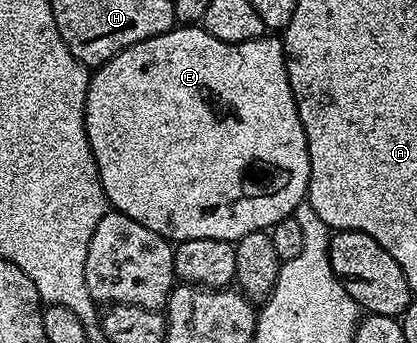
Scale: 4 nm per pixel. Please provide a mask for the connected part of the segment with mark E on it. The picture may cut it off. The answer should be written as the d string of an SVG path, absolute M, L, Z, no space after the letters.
M177 25L165 34L147 38L138 44L130 44L130 48L118 52L109 62L104 62L91 71L84 101L84 127L88 143L94 152L94 160L98 164L98 176L102 180L109 207L119 214L130 216L130 220L138 220L138 224L146 224L150 232L158 232L158 236L173 244L186 240L226 240L235 244L242 236L250 236L250 232L271 231L283 218L295 215L296 209L305 201L308 193L308 141L302 128L302 120L298 116L294 92L290 88L284 43L276 36L230 44L210 36L203 25Z

